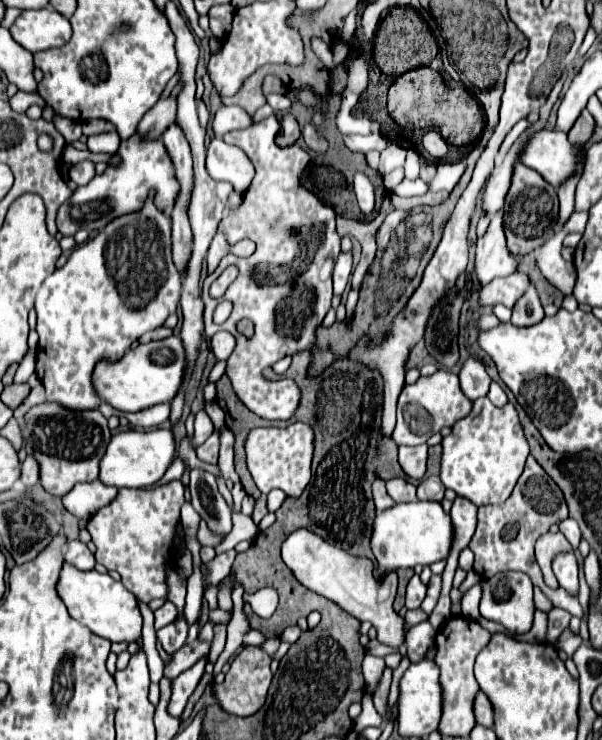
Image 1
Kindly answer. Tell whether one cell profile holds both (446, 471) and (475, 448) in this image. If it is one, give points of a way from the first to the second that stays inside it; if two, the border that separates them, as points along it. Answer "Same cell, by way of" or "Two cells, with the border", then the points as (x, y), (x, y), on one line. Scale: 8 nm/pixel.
Same cell, by way of (446, 469), (454, 455)

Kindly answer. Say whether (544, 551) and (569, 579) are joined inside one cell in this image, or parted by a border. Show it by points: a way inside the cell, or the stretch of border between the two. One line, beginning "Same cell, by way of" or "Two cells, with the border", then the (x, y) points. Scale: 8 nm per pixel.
Two cells, with the border (560, 589), (557, 577), (555, 576), (552, 567), (554, 557), (557, 557), (559, 554), (562, 553), (574, 552)

